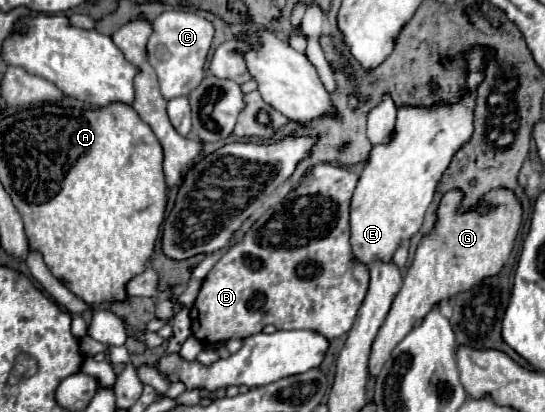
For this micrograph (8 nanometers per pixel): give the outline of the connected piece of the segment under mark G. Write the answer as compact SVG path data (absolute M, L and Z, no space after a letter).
M494 189L486 195L486 203L498 205L494 211L480 209L478 213L462 213L462 215L458 213L460 197L462 193L458 191L450 191L442 197L434 231L426 235L418 245L414 263L404 277L404 285L398 291L388 311L388 317L372 343L368 359L370 377L380 375L386 359L390 359L390 351L414 329L414 323L420 321L426 315L426 311L434 307L434 303L446 301L462 291L474 289L484 279L494 277L506 263L522 223L522 209L514 193L508 189Z

